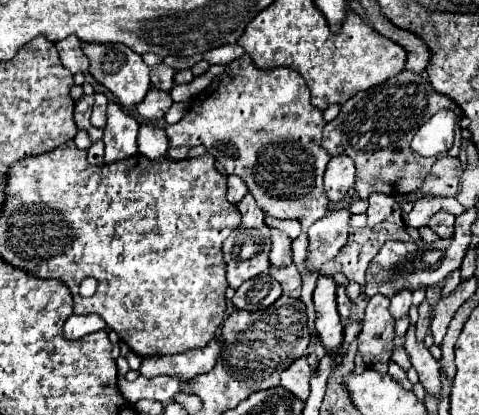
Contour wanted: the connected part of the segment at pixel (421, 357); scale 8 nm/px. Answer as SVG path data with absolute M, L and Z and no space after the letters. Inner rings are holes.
M412 328L406 332L404 350L408 352L410 362L412 362L412 366L414 366L416 372L418 372L420 382L422 382L422 386L426 388L426 392L428 392L430 396L440 398L442 382L440 382L438 362L436 362L436 358L428 352L428 348L424 348L422 344L416 342L416 336L414 336L414 330L412 330Z

